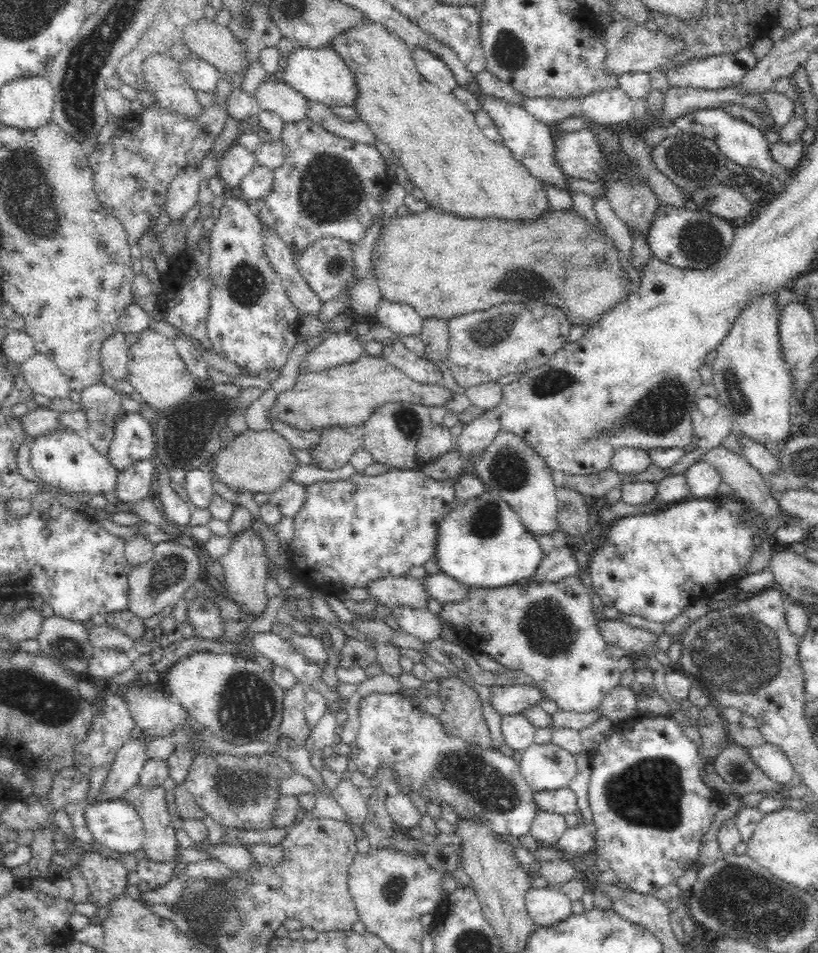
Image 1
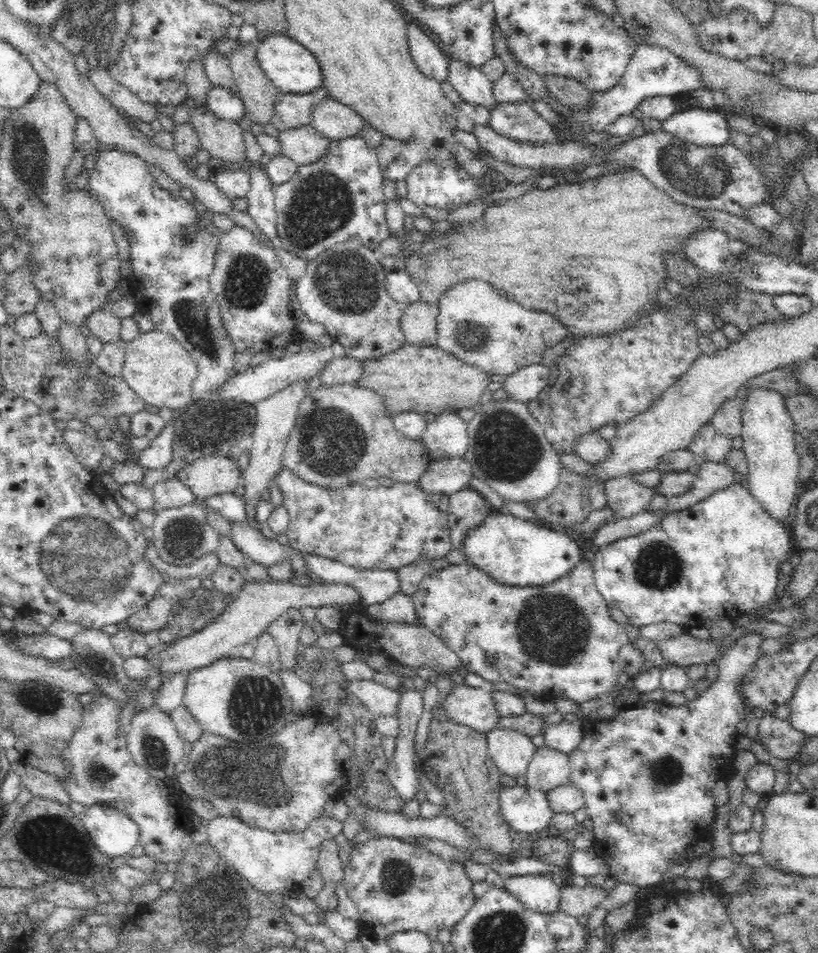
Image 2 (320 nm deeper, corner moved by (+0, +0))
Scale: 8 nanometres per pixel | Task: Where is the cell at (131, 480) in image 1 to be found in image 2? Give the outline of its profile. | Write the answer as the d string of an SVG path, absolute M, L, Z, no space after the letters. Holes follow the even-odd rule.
M166 423L160 435L148 445L148 448L139 452L141 464L145 468L161 469L170 464L174 456L175 428L173 425L173 423Z

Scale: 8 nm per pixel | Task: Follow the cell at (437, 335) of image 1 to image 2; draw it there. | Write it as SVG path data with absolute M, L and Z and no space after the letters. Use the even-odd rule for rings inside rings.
M421 300L402 307L400 329L409 344L436 346L438 304Z

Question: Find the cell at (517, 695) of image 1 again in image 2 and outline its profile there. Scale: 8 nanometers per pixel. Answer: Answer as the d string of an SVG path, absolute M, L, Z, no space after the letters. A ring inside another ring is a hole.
M466 685L453 686L451 691L440 696L437 706L444 709L450 721L487 733L498 722L499 714L492 701L489 687L474 688Z

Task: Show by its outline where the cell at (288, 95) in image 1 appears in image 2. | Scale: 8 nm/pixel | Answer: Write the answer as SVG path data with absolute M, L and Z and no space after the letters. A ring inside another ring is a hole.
M334 99L320 101L313 108L309 124L332 141L360 136L366 127L372 127L355 110Z

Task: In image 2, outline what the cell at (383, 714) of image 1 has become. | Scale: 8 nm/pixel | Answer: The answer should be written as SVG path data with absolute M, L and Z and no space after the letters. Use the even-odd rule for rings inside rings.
M530 786L502 787L500 805L502 817L518 833L539 833L550 827L554 816L547 794Z

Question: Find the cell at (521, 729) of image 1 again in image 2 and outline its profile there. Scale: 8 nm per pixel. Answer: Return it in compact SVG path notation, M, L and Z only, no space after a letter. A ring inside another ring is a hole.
M494 727L486 733L490 759L502 775L525 776L536 747L531 737L514 729Z

